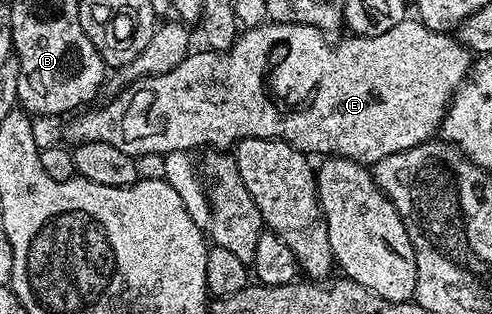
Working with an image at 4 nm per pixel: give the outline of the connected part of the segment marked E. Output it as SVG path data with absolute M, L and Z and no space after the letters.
M407 17L404 22L400 25L396 25L393 29L388 29L388 33L380 33L379 35L367 35L365 37L349 37L343 43L334 43L330 44L325 34L319 31L318 28L313 27L312 25L304 25L303 23L276 23L273 21L267 21L262 24L260 27L251 27L249 29L243 30L239 34L238 40L230 46L229 51L223 53L220 51L211 51L209 49L198 49L191 50L190 54L187 55L186 59L176 65L176 69L172 69L168 73L163 75L147 75L144 79L138 79L136 82L130 84L130 86L125 87L123 91L119 91L117 95L113 96L103 107L95 106L93 109L83 110L81 113L75 114L73 117L67 118L66 123L66 139L65 142L70 145L77 145L80 143L87 143L88 141L104 141L108 145L112 145L116 149L120 149L124 153L135 157L141 157L143 155L162 155L168 156L177 151L184 151L187 153L194 153L194 150L197 147L202 147L201 149L230 149L235 146L237 140L240 139L283 139L288 145L292 145L298 151L301 151L303 155L307 157L337 157L340 159L354 159L360 164L363 165L373 165L378 163L384 157L392 157L396 153L401 151L407 151L413 147L421 147L423 145L429 144L431 140L439 134L440 128L442 126L442 119L446 115L446 110L450 108L450 101L454 98L455 91L462 86L462 82L466 80L466 76L469 75L470 69L472 66L472 53L465 47L463 43L458 42L457 38L453 34L443 33L441 31L433 31L428 29L421 23L417 18Z

